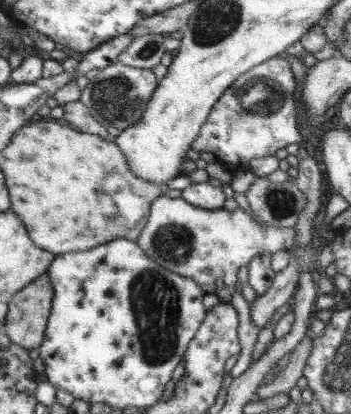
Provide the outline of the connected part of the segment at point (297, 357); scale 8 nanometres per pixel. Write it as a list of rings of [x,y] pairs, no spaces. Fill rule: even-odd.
[[[309,333],[299,341],[290,355],[288,365],[282,369],[271,383],[259,386],[255,396],[258,398],[272,398],[280,393],[295,394],[296,384],[303,377],[303,370],[312,349],[312,338]]]

